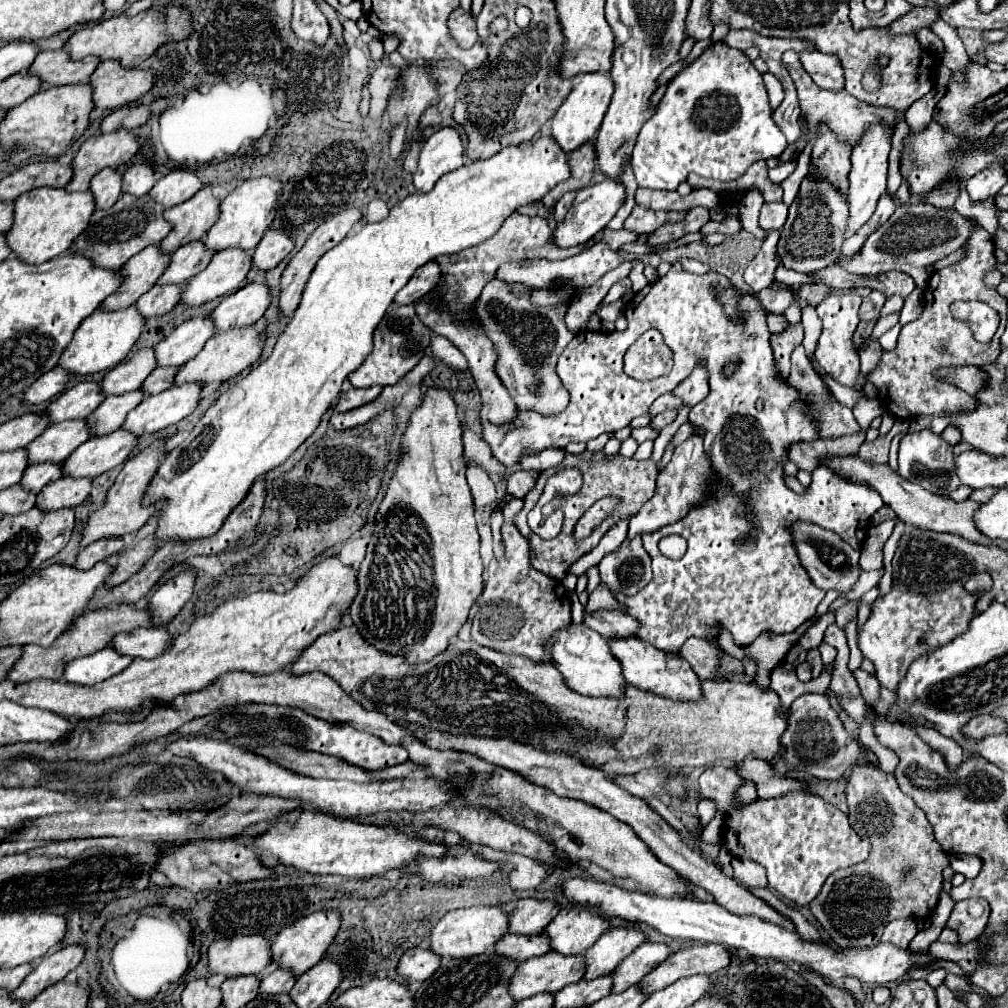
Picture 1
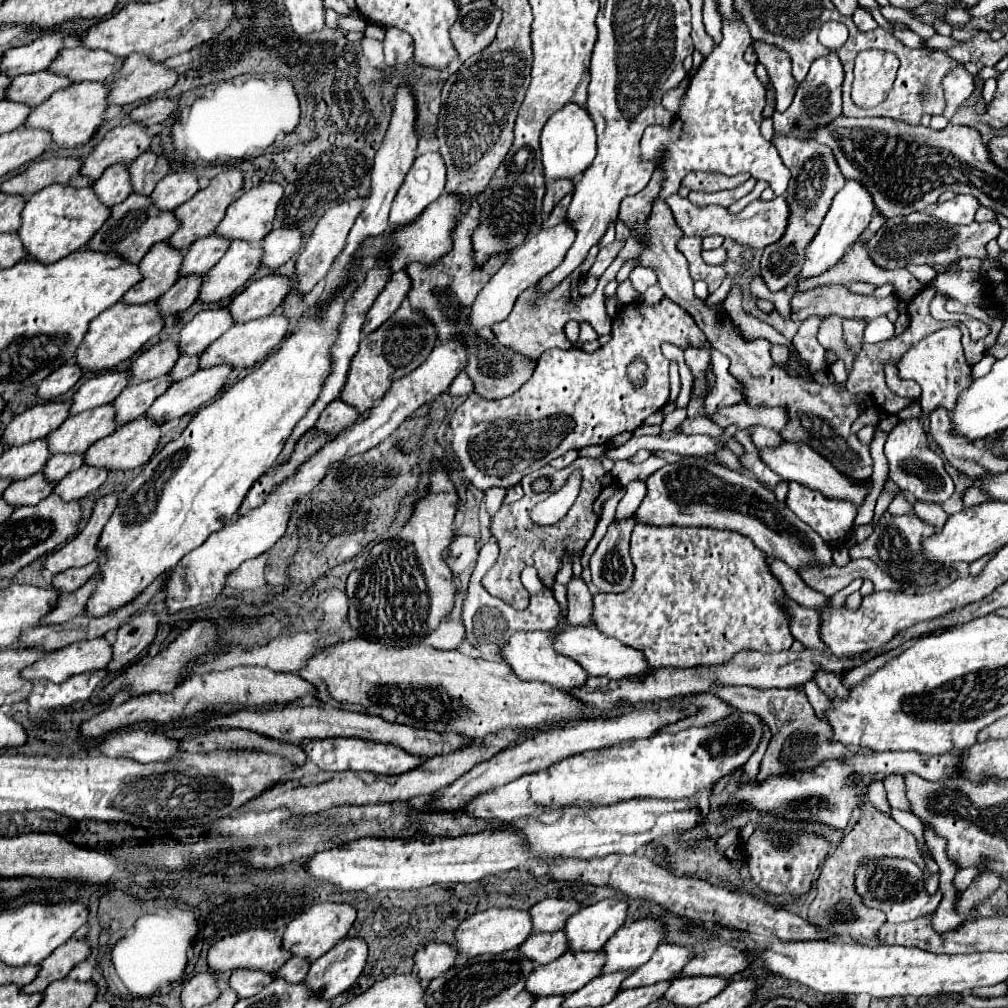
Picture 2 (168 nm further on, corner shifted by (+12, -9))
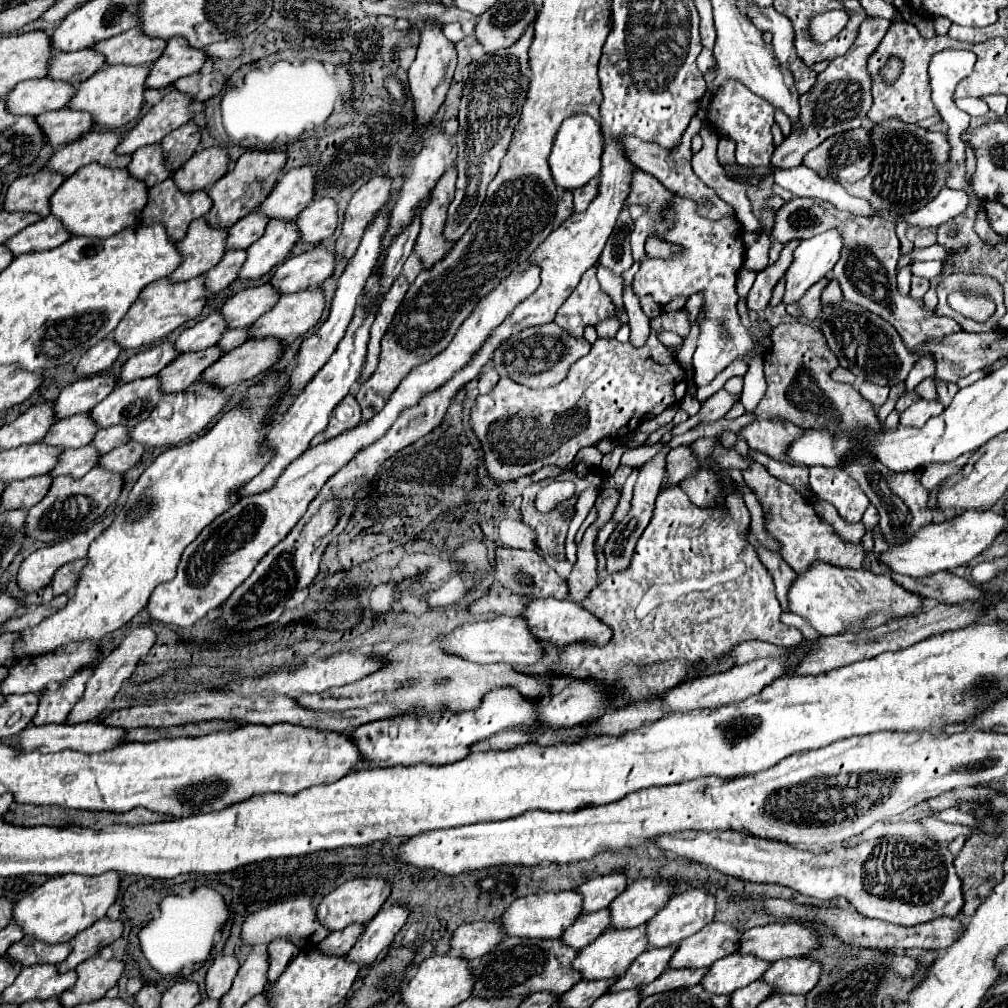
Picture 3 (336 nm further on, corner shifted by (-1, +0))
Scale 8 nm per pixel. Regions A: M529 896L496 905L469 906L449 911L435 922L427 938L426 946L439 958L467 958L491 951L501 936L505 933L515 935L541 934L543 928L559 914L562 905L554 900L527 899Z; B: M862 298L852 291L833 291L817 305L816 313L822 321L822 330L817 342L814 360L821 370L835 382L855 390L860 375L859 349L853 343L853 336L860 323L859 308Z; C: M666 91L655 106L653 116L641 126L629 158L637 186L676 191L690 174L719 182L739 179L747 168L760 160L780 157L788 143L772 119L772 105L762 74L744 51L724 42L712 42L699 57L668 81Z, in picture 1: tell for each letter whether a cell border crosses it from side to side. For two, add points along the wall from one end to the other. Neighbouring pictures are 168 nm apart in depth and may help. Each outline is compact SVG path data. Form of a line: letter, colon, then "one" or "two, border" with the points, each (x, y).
A: two, border (500, 904), (500, 908), (508, 921), (508, 932)
B: one
C: one

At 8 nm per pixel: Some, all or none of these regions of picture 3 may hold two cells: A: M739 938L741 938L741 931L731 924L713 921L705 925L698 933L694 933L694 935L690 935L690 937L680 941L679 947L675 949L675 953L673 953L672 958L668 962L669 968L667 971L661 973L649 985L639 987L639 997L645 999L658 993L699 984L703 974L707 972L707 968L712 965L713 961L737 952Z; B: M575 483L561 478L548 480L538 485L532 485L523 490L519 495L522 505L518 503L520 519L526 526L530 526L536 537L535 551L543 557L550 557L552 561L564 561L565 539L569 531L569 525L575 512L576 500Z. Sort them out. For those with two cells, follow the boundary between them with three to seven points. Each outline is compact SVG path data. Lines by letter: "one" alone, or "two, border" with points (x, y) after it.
A: two, border (669, 968), (688, 967), (706, 968)
B: two, border (538, 487), (534, 505), (541, 512), (548, 512), (558, 504), (575, 497)

